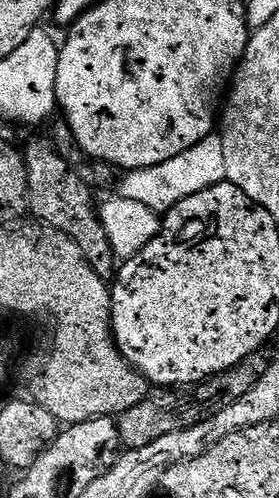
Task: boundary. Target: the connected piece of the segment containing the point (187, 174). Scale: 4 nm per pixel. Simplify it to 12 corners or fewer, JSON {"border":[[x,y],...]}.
{"border":[[218,149],[127,172],[119,198],[163,213],[225,182]]}

